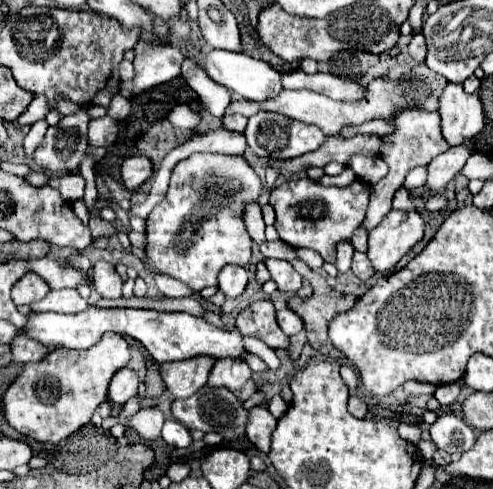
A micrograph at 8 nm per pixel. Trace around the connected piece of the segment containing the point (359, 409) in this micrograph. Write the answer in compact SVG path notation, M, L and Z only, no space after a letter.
M350 396L350 400L348 400L348 412L352 416L356 416L356 418L364 418L366 416L366 404L364 404L364 400L360 400L358 396Z

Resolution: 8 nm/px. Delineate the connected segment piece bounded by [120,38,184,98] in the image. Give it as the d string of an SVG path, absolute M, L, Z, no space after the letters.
M138 38L134 46L134 54L136 54L134 58L136 78L134 82L120 84L120 94L126 98L176 78L180 74L180 64L184 60L180 48L150 44L144 38Z

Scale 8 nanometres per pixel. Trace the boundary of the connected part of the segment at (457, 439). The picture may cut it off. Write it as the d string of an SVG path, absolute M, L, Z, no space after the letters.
M452 412L438 416L438 420L430 426L430 438L440 450L448 454L464 454L476 442L472 428Z

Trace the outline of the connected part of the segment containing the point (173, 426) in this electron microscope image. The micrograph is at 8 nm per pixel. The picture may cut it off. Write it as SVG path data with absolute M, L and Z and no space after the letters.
M166 420L162 428L162 438L166 444L174 448L188 448L192 444L192 434L186 426L182 426L176 420Z

